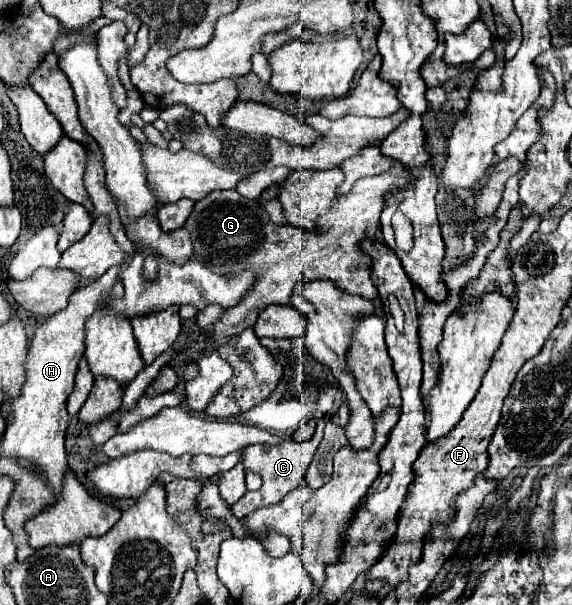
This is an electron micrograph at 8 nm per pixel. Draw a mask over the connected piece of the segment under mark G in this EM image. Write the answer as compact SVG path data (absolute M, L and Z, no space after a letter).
M398 161L382 175L358 179L350 193L342 195L326 215L316 219L320 229L316 233L292 225L274 225L258 201L244 199L236 191L214 191L202 201L196 201L192 215L184 225L192 235L194 255L204 263L208 261L208 267L218 275L228 275L236 269L248 267L258 273L258 279L248 291L246 299L224 311L216 325L216 339L224 343L232 335L252 327L258 313L268 305L290 307L294 287L300 281L330 279L332 283L338 283L342 291L350 291L380 303L378 291L370 279L374 261L370 255L362 255L360 243L366 239L380 239L380 213L386 207L386 195L406 189L410 183L414 183L414 179L416 177Z

